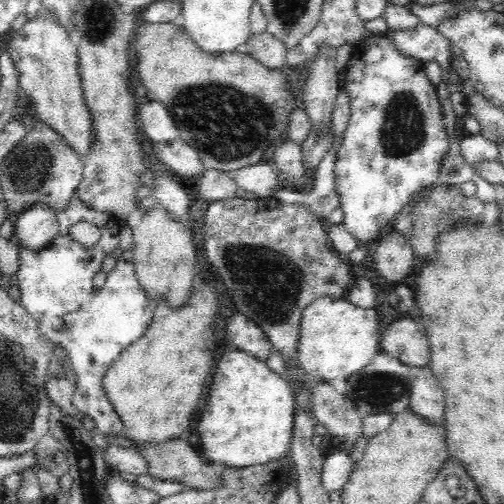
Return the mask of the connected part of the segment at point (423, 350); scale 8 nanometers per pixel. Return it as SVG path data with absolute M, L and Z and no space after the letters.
M400 316L390 322L380 336L380 348L384 354L396 356L406 366L424 366L428 364L428 342L426 334L410 316Z

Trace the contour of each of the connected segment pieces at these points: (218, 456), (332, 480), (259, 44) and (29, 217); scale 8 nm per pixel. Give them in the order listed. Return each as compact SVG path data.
M230 348L218 364L214 374L208 404L200 418L200 438L204 456L216 468L252 468L282 460L292 446L292 432L296 418L296 398L284 376L270 370L266 360Z
M350 450L330 454L324 460L324 468L322 468L322 488L324 488L324 492L328 496L334 494L334 492L340 494L350 480L352 468L354 468L354 464L350 460Z
M264 32L260 36L252 36L240 50L242 54L248 54L258 64L262 64L268 70L282 70L286 60L286 46L274 38L272 34Z
M34 206L24 210L18 218L14 218L14 238L18 248L26 250L46 250L60 232L58 214L50 208Z

